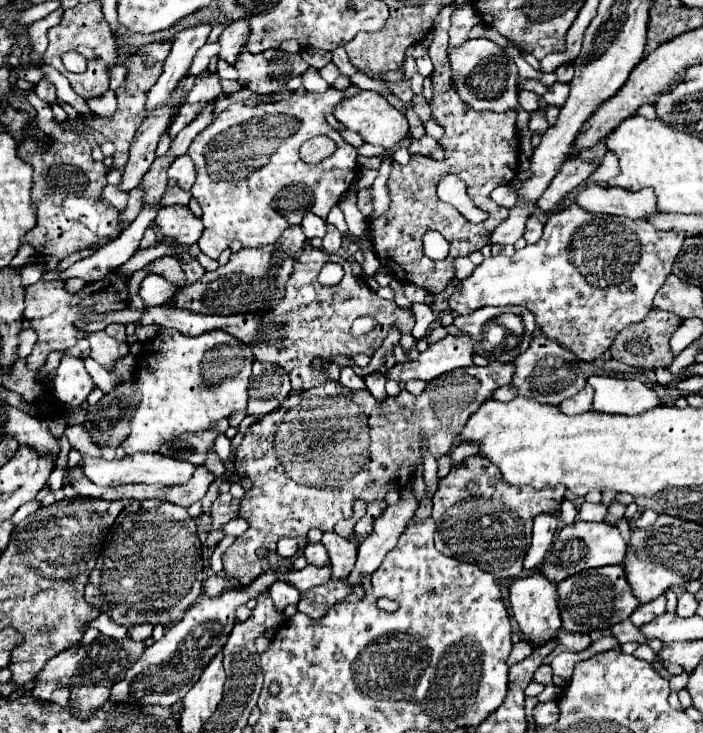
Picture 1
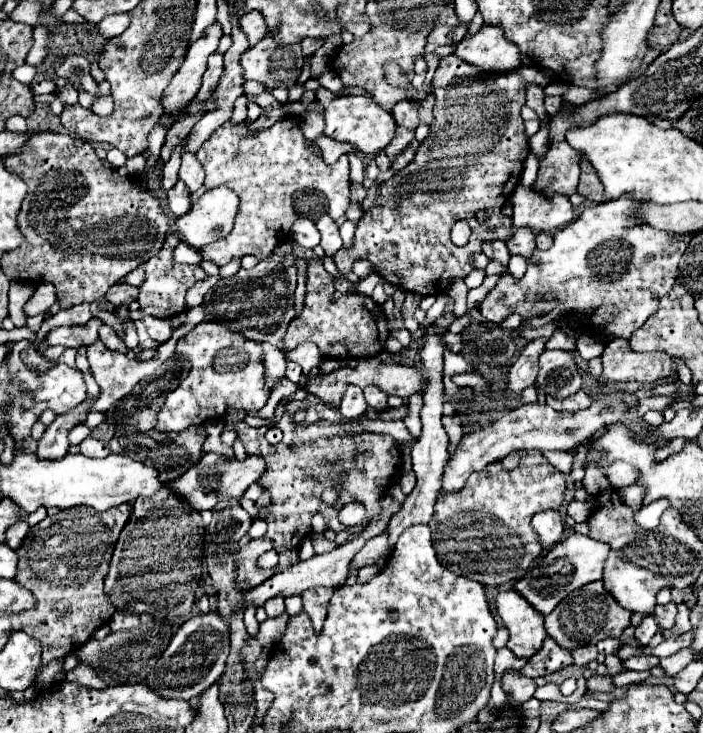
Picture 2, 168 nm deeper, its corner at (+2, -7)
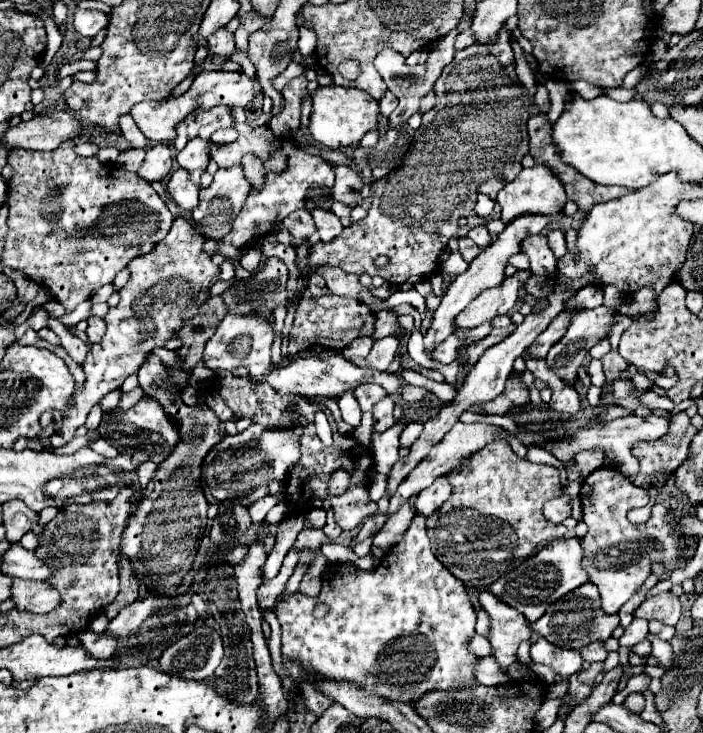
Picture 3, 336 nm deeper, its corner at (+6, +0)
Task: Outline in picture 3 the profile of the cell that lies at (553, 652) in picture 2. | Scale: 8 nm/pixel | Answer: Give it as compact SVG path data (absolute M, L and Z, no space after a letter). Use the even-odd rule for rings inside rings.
M539 636L531 644L531 658L537 664L549 666L559 676L571 676L571 674L579 672L581 670L581 662L583 662L583 658L579 656L577 650L559 648L559 646L547 642L543 636Z

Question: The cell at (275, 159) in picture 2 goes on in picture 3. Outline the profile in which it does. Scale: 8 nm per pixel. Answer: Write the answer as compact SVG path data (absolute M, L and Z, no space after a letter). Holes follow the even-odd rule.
M235 126L239 138L231 144L219 146L211 142L211 160L217 162L219 168L233 168L241 164L245 154L255 154L265 168L265 182L261 188L251 188L245 206L233 222L231 232L223 238L223 242L233 244L235 248L247 248L257 244L267 234L273 234L281 220L297 208L307 208L309 212L315 208L331 208L333 196L329 194L335 180L335 166L319 156L307 154L307 150L299 148L291 138L273 136L269 126Z

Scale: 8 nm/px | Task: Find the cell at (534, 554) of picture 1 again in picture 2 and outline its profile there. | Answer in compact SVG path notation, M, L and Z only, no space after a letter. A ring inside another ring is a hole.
M543 511L533 517L533 529L541 537L543 549L553 547L563 537L563 515L561 511Z

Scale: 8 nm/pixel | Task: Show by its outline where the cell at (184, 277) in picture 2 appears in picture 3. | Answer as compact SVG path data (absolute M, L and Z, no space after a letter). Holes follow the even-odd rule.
M175 218L169 234L147 254L137 256L129 262L131 280L119 290L121 302L115 308L109 308L105 322L107 334L99 344L89 348L87 360L83 364L83 372L87 376L81 390L73 394L73 406L65 408L61 418L61 426L53 422L55 434L65 442L75 438L79 426L85 424L87 414L99 400L111 390L121 388L123 380L129 374L135 374L139 364L147 358L147 354L163 346L165 340L173 338L173 334L199 310L199 304L207 300L207 290L215 284L219 266L211 262L211 256L203 252L203 236L195 232L193 224L185 218Z

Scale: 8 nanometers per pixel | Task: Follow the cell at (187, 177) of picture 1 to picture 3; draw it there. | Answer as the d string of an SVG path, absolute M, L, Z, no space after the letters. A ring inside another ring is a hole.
M193 138L187 146L177 154L177 164L189 172L189 180L201 186L201 174L209 164L209 142L201 138Z

